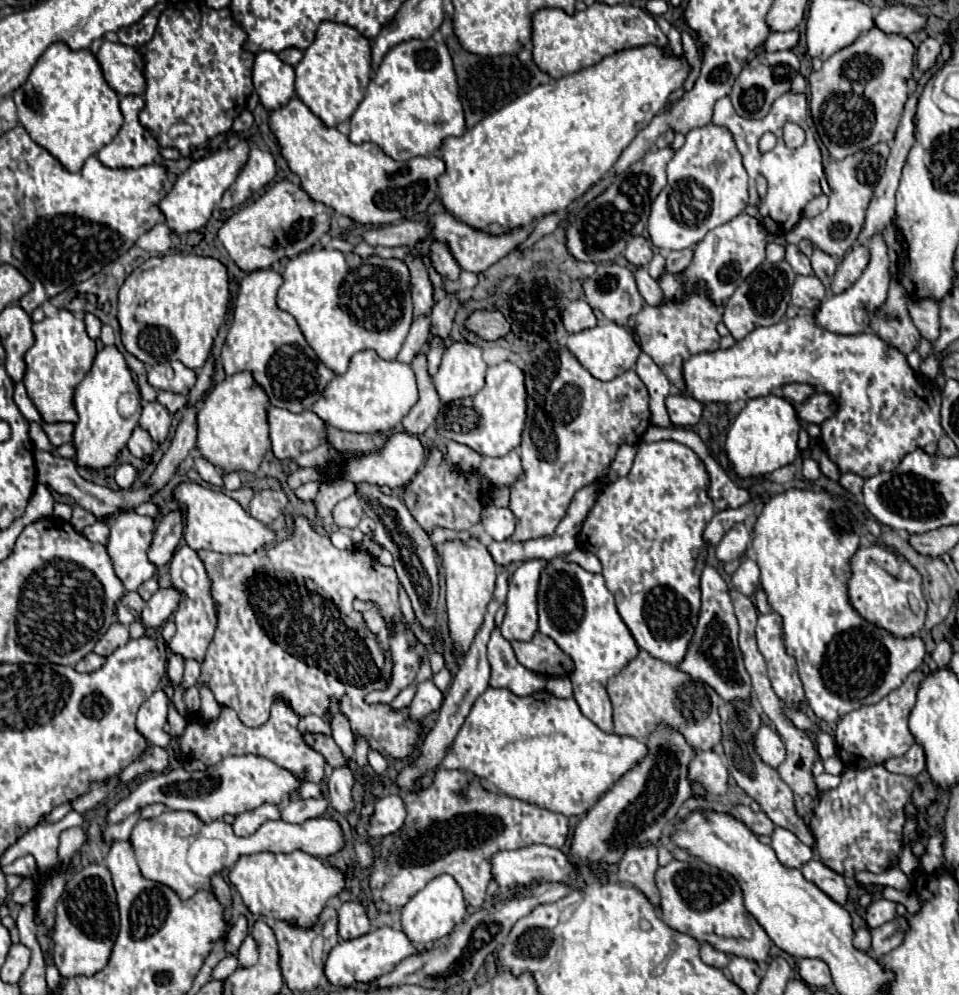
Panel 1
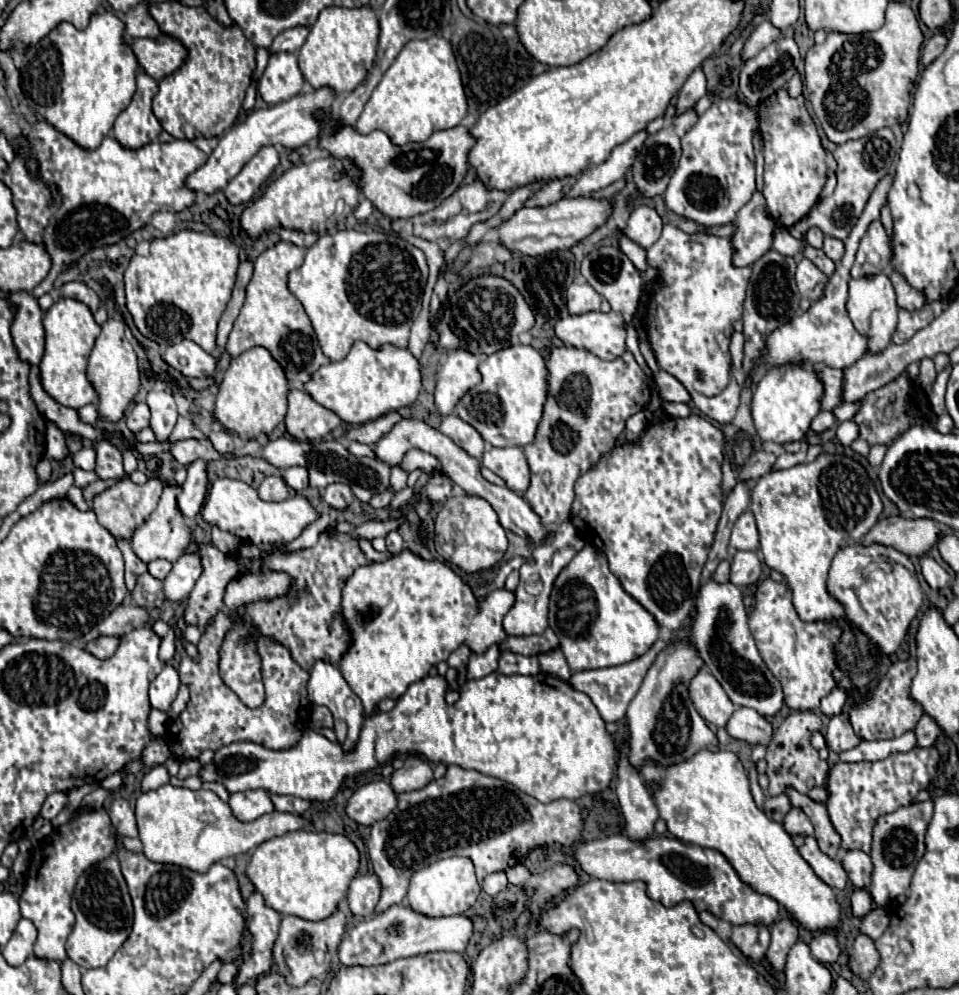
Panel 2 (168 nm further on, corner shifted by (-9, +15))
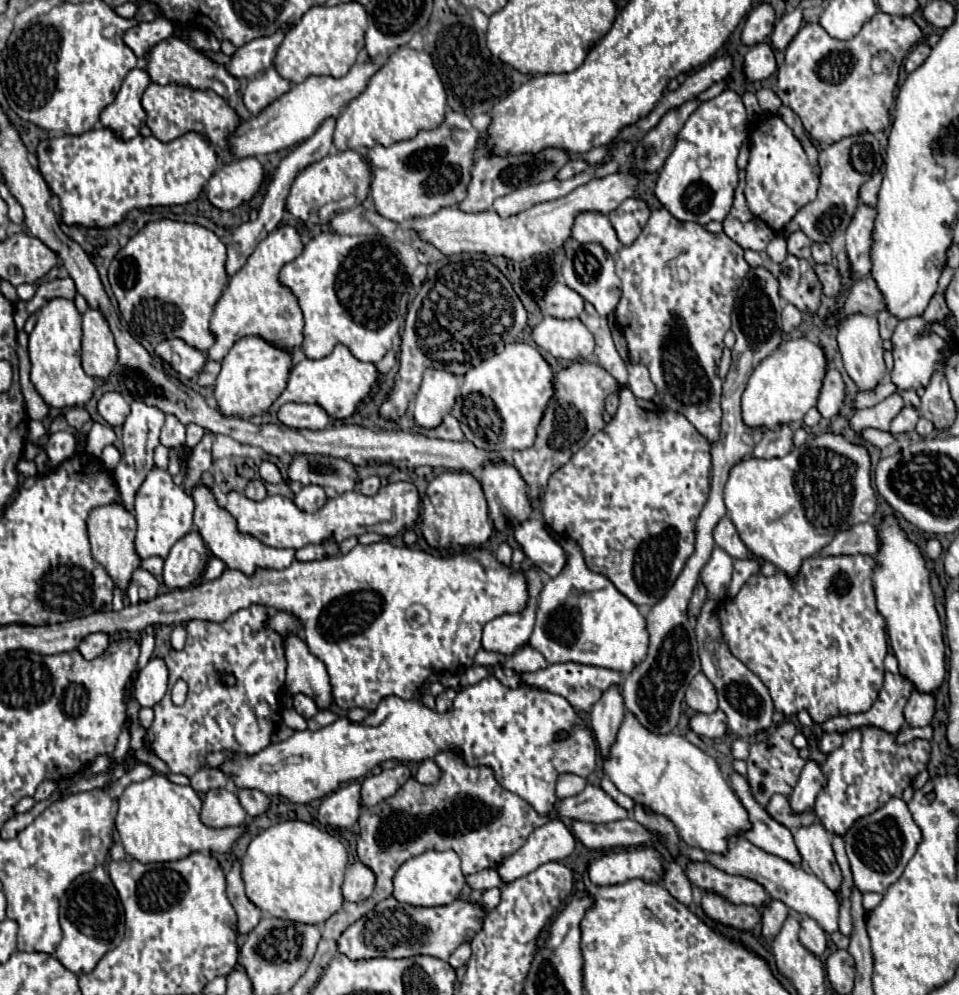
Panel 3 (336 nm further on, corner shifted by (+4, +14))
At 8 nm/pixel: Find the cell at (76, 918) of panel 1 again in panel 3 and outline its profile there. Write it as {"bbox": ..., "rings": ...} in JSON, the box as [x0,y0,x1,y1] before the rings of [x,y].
{"bbox":[55,866,125,976],"rings":[[[103,866],[81,874],[67,888],[65,896],[61,898],[61,928],[63,940],[59,942],[55,956],[67,970],[77,976],[91,972],[105,956],[105,952],[119,946],[125,934],[125,912],[119,894]]]}

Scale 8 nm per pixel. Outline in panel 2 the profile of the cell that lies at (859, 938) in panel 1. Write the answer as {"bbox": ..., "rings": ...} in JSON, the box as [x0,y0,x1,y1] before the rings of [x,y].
{"bbox":[850,935,878,979],"rings":[[[858,935],[856,941],[854,941],[854,951],[852,951],[852,957],[850,957],[850,967],[856,975],[868,979],[870,973],[878,967],[878,949],[874,945],[874,941],[870,941],[870,937],[866,935]]]}

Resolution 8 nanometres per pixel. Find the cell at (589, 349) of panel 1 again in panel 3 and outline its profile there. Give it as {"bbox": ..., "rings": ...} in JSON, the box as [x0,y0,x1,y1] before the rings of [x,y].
{"bbox":[531,316,595,362],"rings":[[[545,316],[533,328],[531,336],[539,348],[555,358],[563,358],[569,362],[589,358],[595,348],[591,332],[581,324],[579,318],[559,320],[553,316]]]}

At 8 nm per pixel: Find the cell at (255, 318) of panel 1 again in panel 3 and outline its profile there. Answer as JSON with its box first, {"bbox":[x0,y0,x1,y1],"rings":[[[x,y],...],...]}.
{"bbox":[209,226,303,362],"rings":[[[279,226],[263,238],[245,266],[231,276],[223,296],[217,300],[211,316],[211,332],[217,336],[209,350],[209,358],[221,362],[231,346],[243,336],[261,336],[267,342],[297,350],[303,340],[303,314],[293,292],[279,282],[279,270],[303,252],[303,242],[293,226]]]}

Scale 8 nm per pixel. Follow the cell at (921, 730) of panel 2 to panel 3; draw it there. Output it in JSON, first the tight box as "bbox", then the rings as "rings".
{"bbox":[905,690,935,726],"rings":[[[913,690],[905,704],[905,720],[909,726],[927,726],[935,714],[935,696],[931,692]]]}

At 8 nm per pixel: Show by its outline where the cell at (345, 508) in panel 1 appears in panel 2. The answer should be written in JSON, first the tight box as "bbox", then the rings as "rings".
{"bbox":[322,483,356,511],"rings":[[[332,483],[332,485],[328,485],[328,487],[322,491],[322,499],[324,499],[324,503],[328,503],[330,507],[334,507],[334,509],[338,509],[338,511],[348,509],[348,507],[356,501],[352,489],[350,489],[348,485],[342,485],[342,483]]]}

